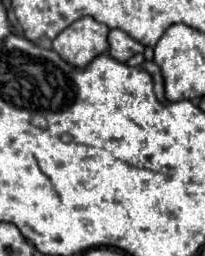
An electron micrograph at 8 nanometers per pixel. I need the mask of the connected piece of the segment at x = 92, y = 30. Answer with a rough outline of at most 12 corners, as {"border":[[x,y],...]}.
{"border":[[85,16],[53,50],[77,68],[109,52],[109,28]]}

